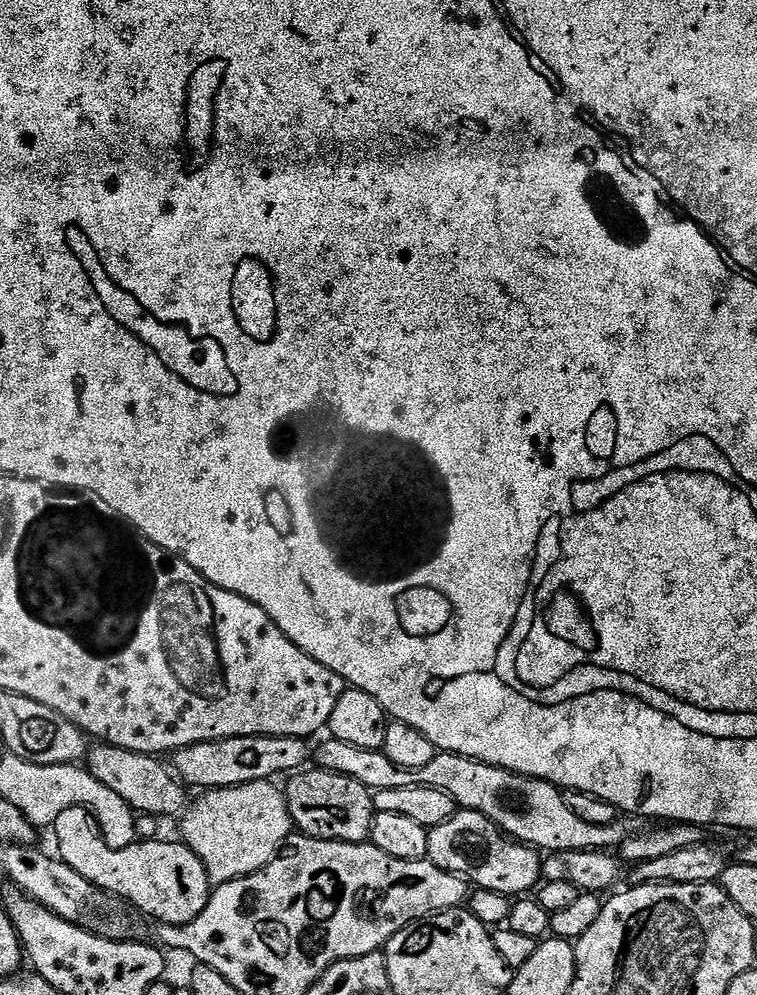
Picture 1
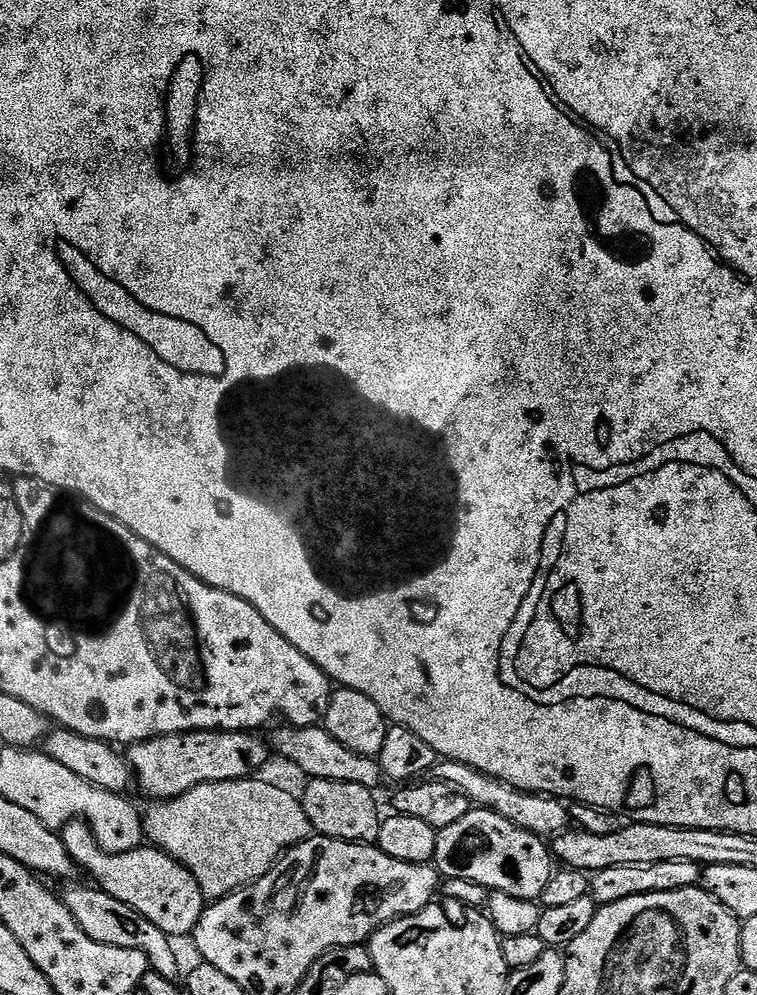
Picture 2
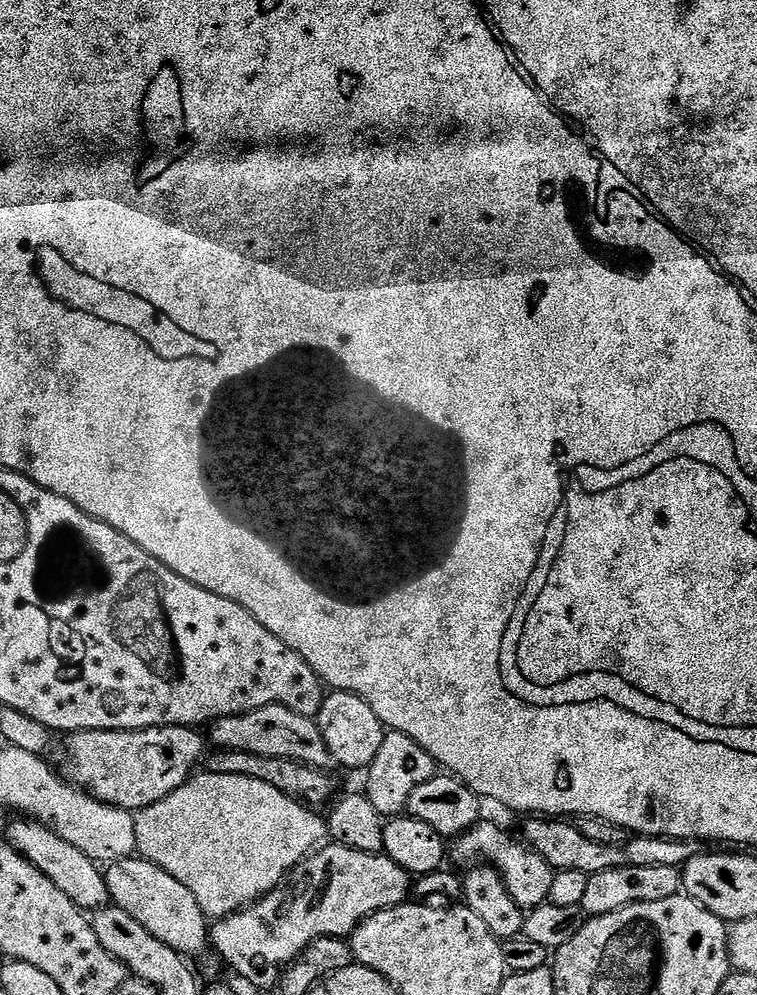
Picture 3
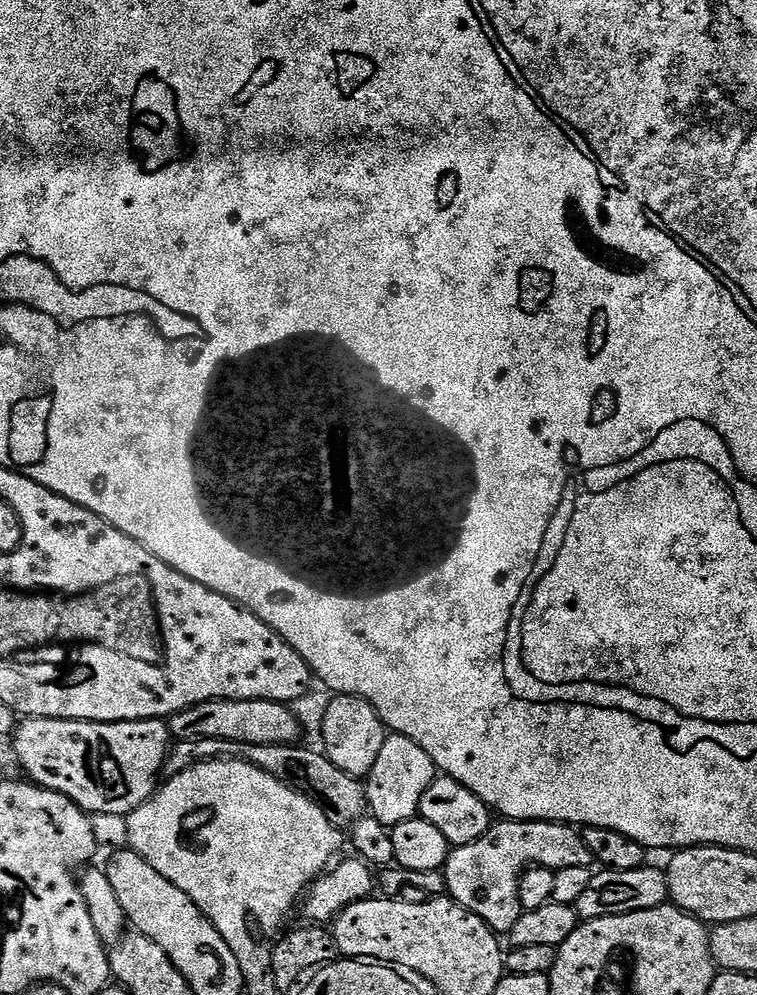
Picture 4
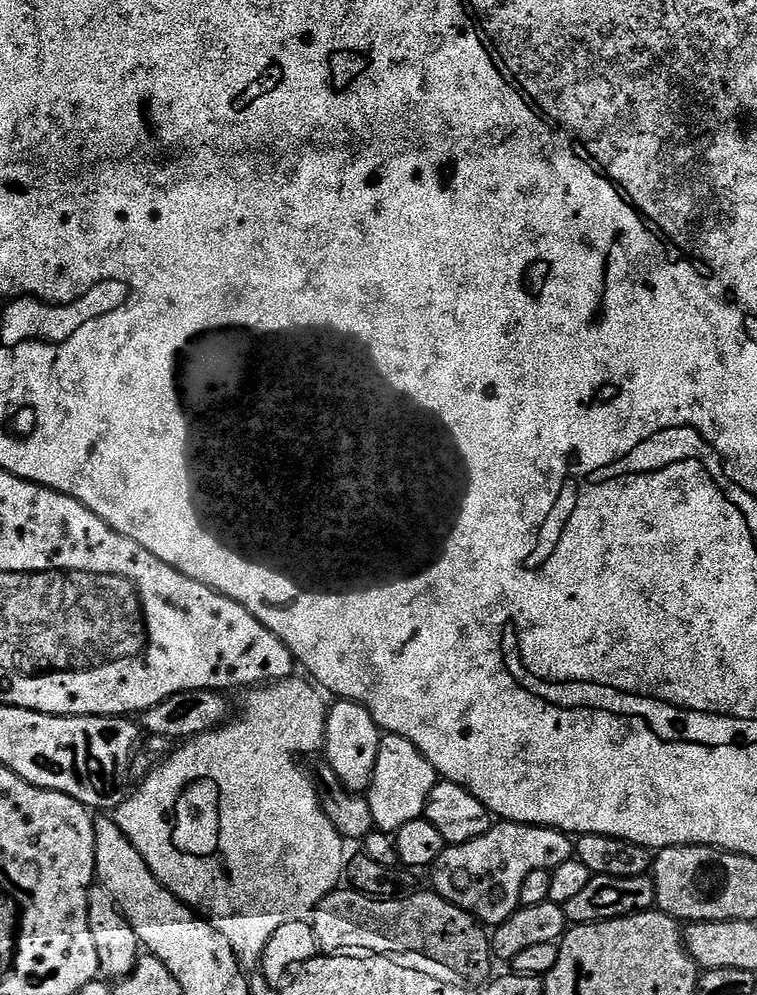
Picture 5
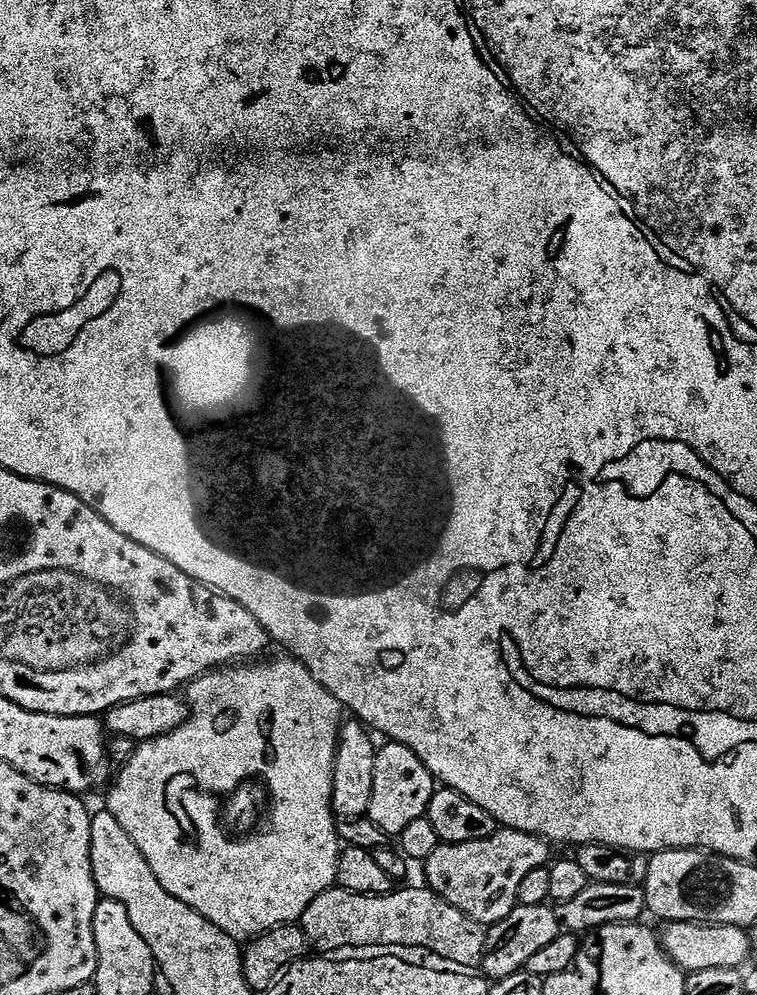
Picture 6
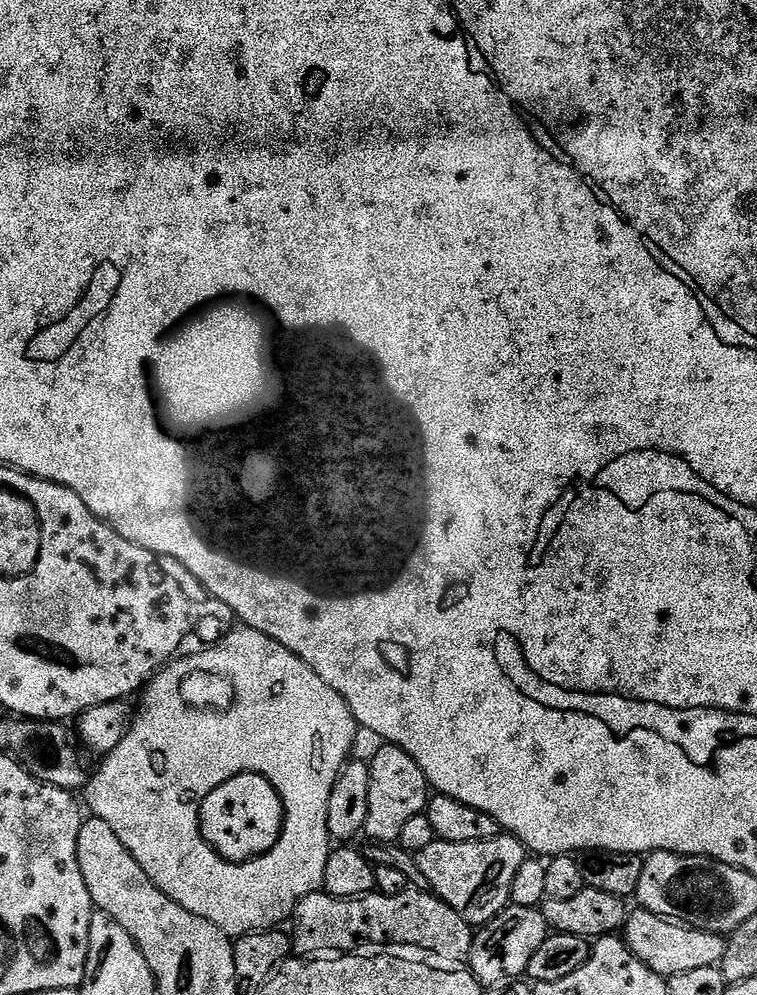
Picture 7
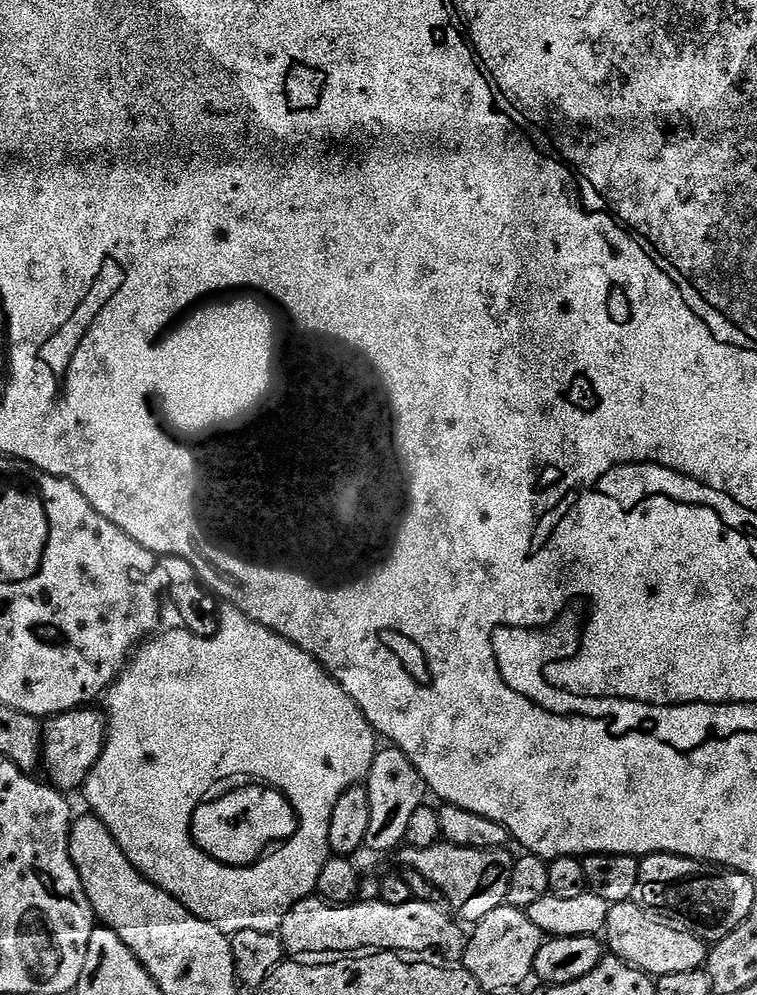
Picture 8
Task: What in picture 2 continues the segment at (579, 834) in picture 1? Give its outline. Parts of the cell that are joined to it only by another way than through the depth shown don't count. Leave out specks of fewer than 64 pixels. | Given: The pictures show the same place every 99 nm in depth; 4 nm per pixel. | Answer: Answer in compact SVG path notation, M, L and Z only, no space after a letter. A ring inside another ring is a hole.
M283 726L270 739L270 748L284 760L289 760L296 768L305 772L305 777L313 780L329 780L330 782L350 782L358 786L379 789L382 773L380 771L379 759L354 754L354 750L346 750L338 738L334 738L322 726L315 728L294 728ZM453 760L437 762L430 769L430 776L438 782L450 782L450 786L458 786L458 790L462 790L462 794L466 794L473 805L494 810L502 814L502 818L510 818L514 826L522 826L522 830L530 830L541 838L555 838L569 827L569 809L555 796L545 796L539 792L523 792L506 782L495 780L493 776L487 776L462 762Z

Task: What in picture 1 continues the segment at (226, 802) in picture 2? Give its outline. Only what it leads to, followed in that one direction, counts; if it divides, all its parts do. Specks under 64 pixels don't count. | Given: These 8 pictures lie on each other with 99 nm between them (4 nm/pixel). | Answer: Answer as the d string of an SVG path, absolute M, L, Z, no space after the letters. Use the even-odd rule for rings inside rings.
M259 780L233 788L213 788L205 791L201 795L204 797L183 813L179 821L183 843L202 858L202 866L206 866L206 874L213 885L249 876L251 872L266 867L293 835L287 795L281 789L279 792L276 786Z

